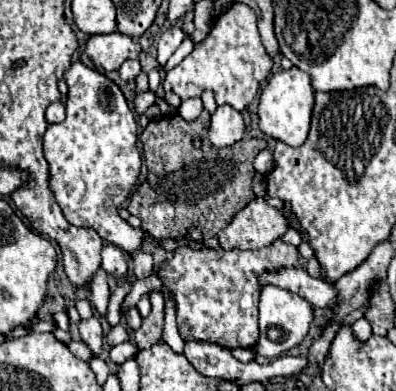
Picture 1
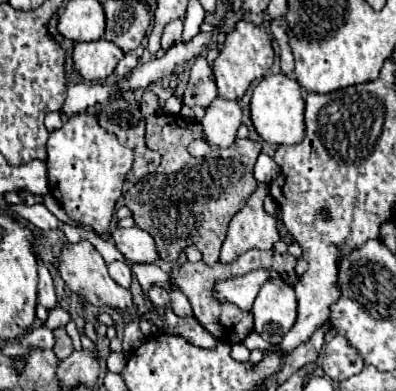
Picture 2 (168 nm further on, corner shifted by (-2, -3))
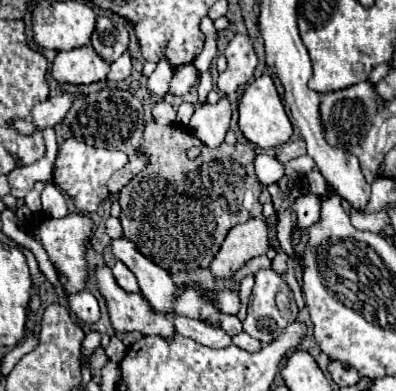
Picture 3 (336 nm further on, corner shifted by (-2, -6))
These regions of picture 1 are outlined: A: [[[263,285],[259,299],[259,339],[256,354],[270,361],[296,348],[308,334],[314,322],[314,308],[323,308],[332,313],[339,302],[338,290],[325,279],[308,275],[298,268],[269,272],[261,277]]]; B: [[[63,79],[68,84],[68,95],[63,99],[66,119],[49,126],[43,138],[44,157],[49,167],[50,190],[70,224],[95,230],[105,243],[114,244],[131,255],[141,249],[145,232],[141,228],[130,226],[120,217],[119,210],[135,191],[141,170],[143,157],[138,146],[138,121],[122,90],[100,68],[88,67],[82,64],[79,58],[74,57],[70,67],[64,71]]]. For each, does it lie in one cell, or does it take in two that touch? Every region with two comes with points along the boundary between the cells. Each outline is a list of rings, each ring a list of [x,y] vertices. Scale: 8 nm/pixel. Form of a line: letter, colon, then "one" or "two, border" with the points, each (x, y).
A: two, border (263, 285), (269, 283), (289, 289), (301, 295), (312, 307)
B: one

